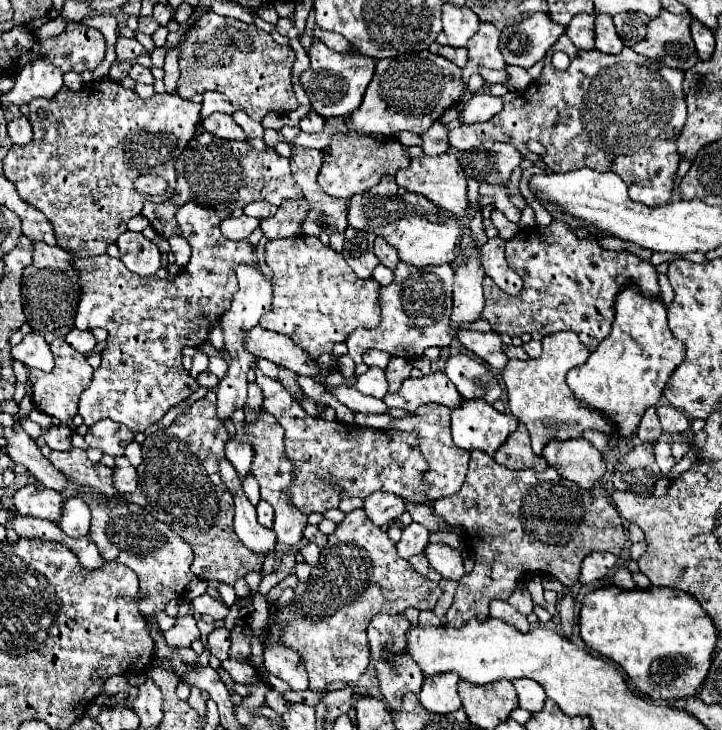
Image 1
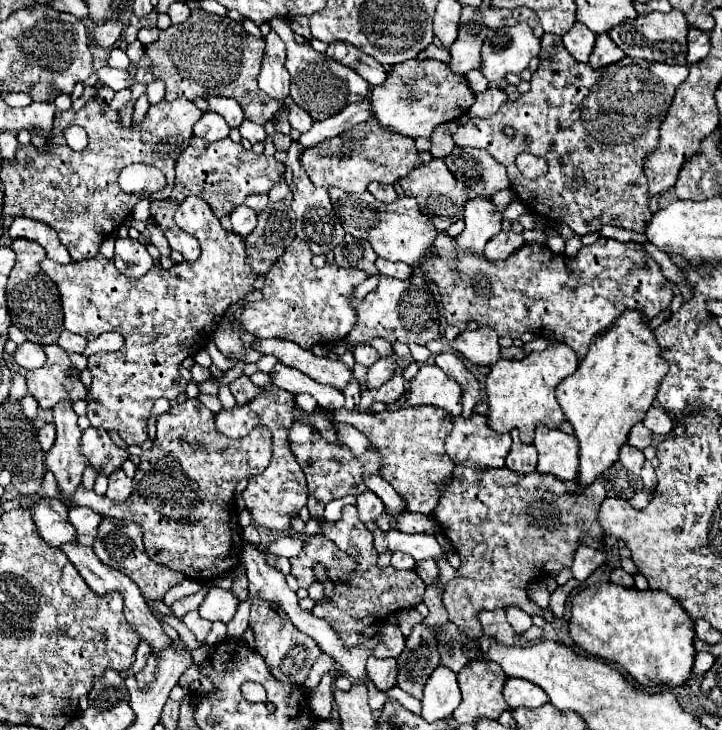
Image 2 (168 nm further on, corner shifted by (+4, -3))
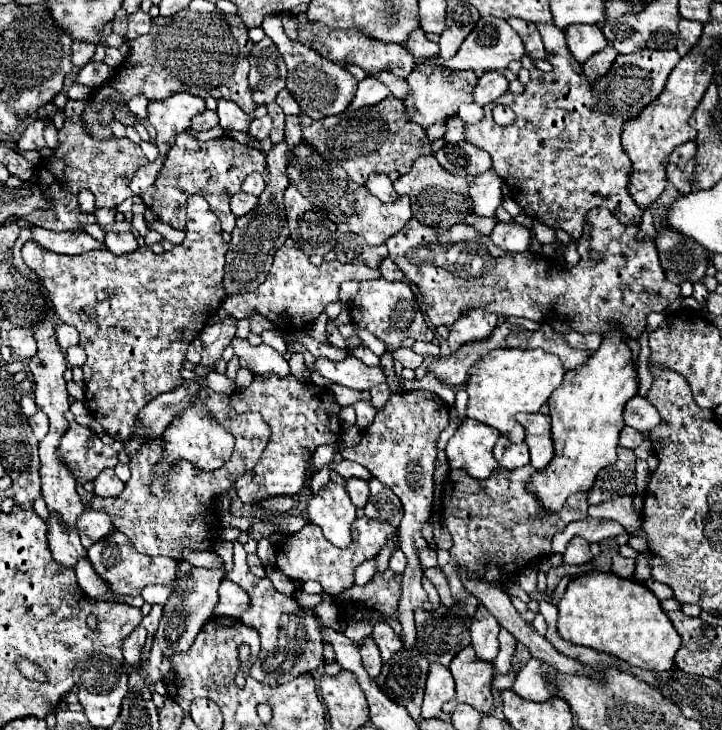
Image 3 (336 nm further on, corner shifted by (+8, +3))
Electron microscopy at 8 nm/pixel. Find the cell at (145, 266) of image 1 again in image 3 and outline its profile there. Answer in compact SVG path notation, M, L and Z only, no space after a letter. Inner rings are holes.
M108 231L106 237L104 237L104 243L106 243L108 251L118 253L118 255L132 253L138 247L136 237L132 233L114 233L114 231Z

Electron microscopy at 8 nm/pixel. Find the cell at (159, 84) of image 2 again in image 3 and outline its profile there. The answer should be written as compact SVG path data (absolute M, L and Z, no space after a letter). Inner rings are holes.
M136 95L134 99L130 99L128 103L128 109L136 115L136 117L146 117L146 105L148 105L148 99L144 95Z

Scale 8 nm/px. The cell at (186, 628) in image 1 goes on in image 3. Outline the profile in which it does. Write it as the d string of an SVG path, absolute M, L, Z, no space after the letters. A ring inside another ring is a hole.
M120 531L112 533L112 537L104 537L104 541L98 541L96 545L92 545L88 549L88 561L92 563L98 577L102 577L114 593L132 595L132 597L140 595L140 591L150 583L170 583L170 581L174 581L176 567L178 567L176 559L140 555L134 549L134 545L128 541L128 537L124 537L124 533L120 533Z

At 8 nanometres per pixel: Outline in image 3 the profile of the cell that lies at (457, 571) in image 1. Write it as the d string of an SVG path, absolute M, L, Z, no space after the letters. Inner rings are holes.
M358 517L352 523L352 543L346 549L334 547L320 531L318 525L314 523L306 523L300 531L288 535L282 543L276 545L276 567L290 577L292 581L318 581L324 591L332 597L340 595L342 591L350 589L354 585L354 571L360 563L364 563L366 559L372 559L378 555L378 551L382 549L382 545L386 543L386 539L390 535L394 535L394 527L388 525L386 521L374 521L368 517Z

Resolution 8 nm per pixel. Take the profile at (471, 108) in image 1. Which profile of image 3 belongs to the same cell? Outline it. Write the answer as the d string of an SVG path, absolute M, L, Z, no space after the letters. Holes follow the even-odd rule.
M486 71L474 89L474 103L488 105L506 91L508 91L508 79L500 71Z

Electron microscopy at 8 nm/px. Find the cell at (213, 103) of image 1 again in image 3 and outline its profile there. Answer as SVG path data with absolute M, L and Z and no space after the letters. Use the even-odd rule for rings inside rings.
M218 101L218 115L220 115L220 127L222 129L238 129L248 133L252 117L244 113L238 105L232 105L232 101Z

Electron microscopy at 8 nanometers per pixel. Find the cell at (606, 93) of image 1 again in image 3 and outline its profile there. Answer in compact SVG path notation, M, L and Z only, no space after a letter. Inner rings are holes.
M536 23L536 29L540 31L540 37L546 45L548 61L554 67L552 73L530 69L530 83L526 85L524 93L514 95L508 91L498 99L498 103L512 107L512 111L516 113L516 121L508 127L496 125L492 119L494 103L490 103L484 107L486 115L480 123L466 125L466 141L490 153L496 173L510 189L510 197L522 207L528 217L538 219L556 231L566 231L574 241L582 237L584 217L592 207L602 205L610 209L610 213L624 225L638 225L642 219L642 211L628 193L632 163L620 145L620 129L626 119L636 117L650 101L654 101L662 93L670 71L680 61L678 51L642 49L630 55L618 55L618 61L612 65L608 77L604 77L606 89L598 91L598 81L590 85L582 73L582 65L572 61L572 53L566 47L564 31L556 29L556 25L552 23Z

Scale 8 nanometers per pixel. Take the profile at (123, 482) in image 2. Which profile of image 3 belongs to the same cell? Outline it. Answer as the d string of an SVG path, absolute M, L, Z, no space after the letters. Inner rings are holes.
M104 469L104 473L94 479L94 495L98 497L118 497L122 489L124 483L116 477L114 469Z

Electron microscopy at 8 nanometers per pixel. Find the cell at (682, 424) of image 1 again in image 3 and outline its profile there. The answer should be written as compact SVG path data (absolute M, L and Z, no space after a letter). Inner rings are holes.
M636 395L624 407L624 423L632 429L640 429L640 433L648 433L660 423L660 415L652 409L648 399Z

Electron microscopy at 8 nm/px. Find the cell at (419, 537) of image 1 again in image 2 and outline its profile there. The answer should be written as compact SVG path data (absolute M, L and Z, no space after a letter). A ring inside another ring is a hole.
M394 551L392 553L392 567L394 569L414 569L416 561L412 559L412 555L402 553L402 551Z

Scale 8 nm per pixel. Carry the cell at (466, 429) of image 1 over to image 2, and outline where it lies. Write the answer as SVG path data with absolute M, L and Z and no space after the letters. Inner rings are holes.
M484 415L454 417L454 427L446 439L446 451L456 463L474 467L504 467L504 459L510 451L510 433L496 433L490 429Z

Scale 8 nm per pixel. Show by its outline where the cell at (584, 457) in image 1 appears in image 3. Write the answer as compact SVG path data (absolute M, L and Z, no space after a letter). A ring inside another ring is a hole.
M518 413L516 421L526 431L526 445L530 447L530 465L534 469L544 469L552 459L552 439L550 439L550 417L544 413Z

